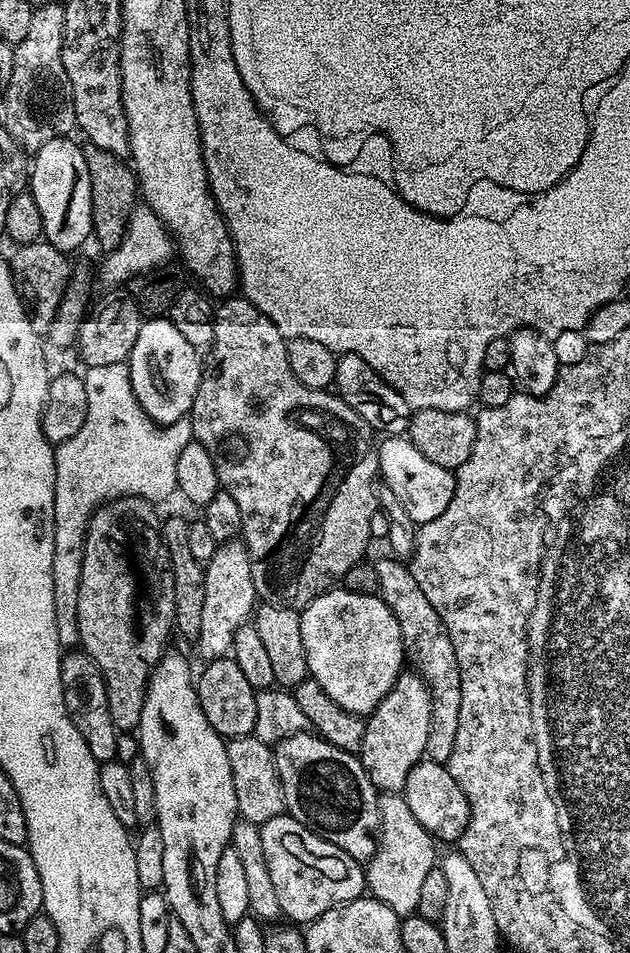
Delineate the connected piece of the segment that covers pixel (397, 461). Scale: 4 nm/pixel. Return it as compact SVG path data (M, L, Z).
M385 435L379 441L376 453L383 487L394 490L398 502L402 502L402 510L406 510L406 514L410 514L418 526L434 522L434 518L438 518L438 514L450 506L450 498L454 498L456 489L453 469L438 466L438 462L430 462L430 458L426 458L426 454L422 454L422 450L418 450L418 446L414 446L407 435Z

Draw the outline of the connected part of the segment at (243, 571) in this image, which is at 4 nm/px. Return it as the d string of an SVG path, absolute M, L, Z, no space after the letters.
M243 539L226 540L217 547L214 558L204 564L204 585L206 599L202 606L202 630L194 641L194 648L200 651L201 661L207 662L231 653L234 634L249 623L258 603L254 578L250 578L250 558Z

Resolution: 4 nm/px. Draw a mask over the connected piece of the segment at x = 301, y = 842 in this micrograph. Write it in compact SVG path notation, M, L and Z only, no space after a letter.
M281 814L270 818L260 825L262 834L262 850L266 850L266 866L270 866L270 879L274 881L274 891L278 893L278 906L281 913L293 925L307 926L317 920L326 910L337 908L351 900L357 900L366 892L366 872L361 861L350 858L346 850L338 850L334 842L326 842L317 832L312 832L294 817Z

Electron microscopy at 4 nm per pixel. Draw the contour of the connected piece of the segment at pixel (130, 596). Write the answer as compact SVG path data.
M123 496L117 500L110 500L107 504L97 508L96 513L90 518L88 532L84 535L84 553L82 554L82 582L78 586L78 634L80 635L78 644L85 654L93 660L106 682L106 698L108 699L108 709L110 718L114 718L117 729L121 733L127 734L128 731L139 729L140 719L142 718L142 706L146 698L148 680L152 676L152 671L156 664L166 655L169 647L168 639L174 636L176 619L174 618L174 570L170 562L168 545L164 542L161 532L161 517L156 517L153 501L145 500L143 496Z

